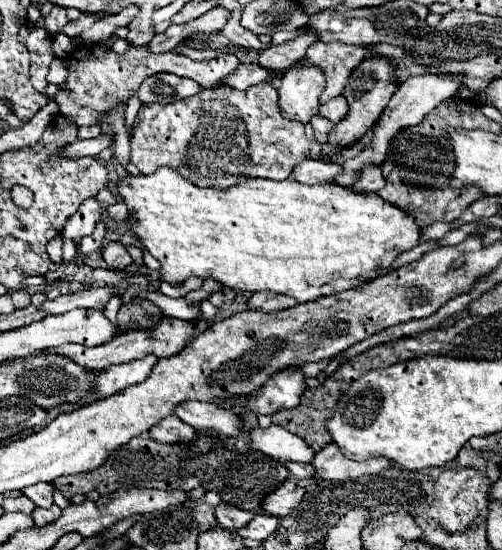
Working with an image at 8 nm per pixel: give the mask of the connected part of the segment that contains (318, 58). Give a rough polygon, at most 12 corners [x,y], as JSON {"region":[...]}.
{"region":[[345,43],[309,47],[301,63],[325,71],[325,103],[343,93],[351,69],[373,53]]}

